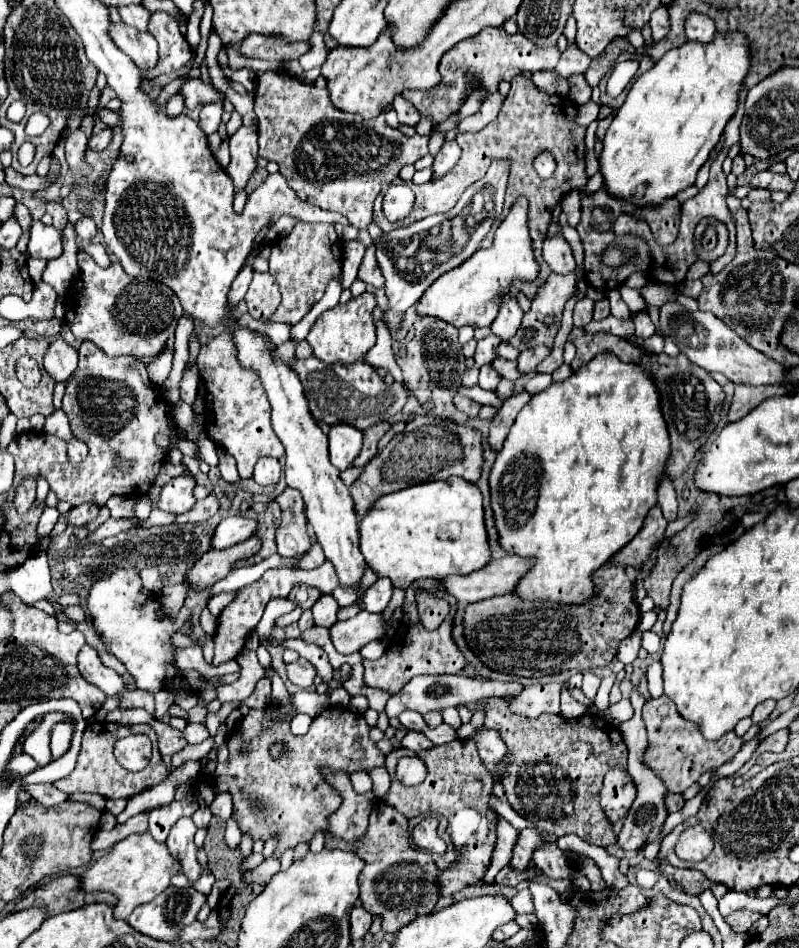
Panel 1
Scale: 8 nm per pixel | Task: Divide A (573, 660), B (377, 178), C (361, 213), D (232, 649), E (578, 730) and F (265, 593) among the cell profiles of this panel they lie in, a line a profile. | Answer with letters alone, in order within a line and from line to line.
A
B C
D F
E

